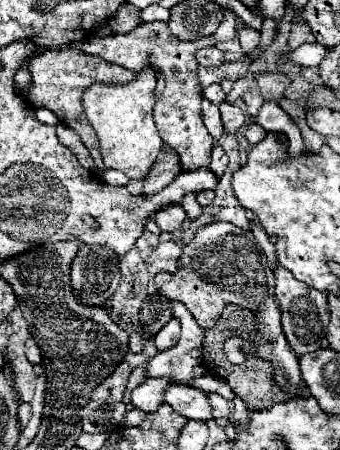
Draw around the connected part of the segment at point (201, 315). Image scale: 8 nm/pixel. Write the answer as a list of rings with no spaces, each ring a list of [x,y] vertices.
[[[222,221],[208,223],[196,231],[190,243],[182,247],[182,255],[178,261],[180,267],[176,269],[176,273],[156,275],[154,281],[158,293],[182,301],[194,315],[196,323],[204,329],[210,329],[210,325],[218,321],[224,307],[230,303],[252,309],[258,315],[258,333],[254,337],[256,353],[262,359],[272,361],[274,381],[286,393],[298,393],[304,385],[298,369],[298,357],[288,345],[280,325],[280,313],[274,301],[274,273],[268,267],[268,259],[252,231]]]

